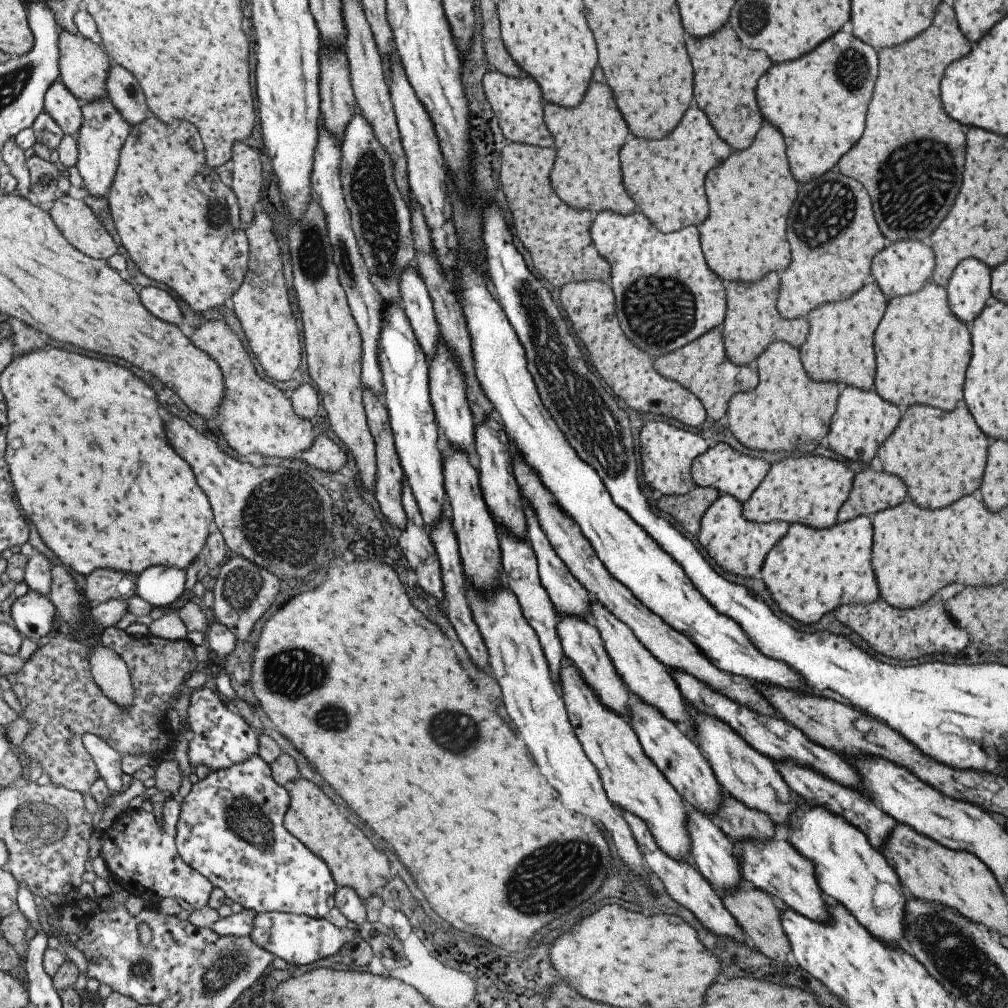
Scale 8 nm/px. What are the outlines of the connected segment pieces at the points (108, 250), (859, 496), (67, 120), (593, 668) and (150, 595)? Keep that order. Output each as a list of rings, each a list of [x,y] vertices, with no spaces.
[[[58,194],[53,201],[53,207],[47,212],[73,248],[89,258],[104,261],[116,253],[113,238],[82,200],[73,199],[69,194]]]
[[[870,469],[863,470],[863,472],[855,473],[852,485],[847,497],[847,500],[839,507],[837,511],[837,523],[844,523],[851,520],[861,514],[869,516],[869,514],[875,514],[883,508],[893,508],[897,504],[901,504],[905,498],[905,488],[903,488],[903,482],[895,476],[889,476],[885,471],[873,472]]]
[[[57,79],[47,88],[43,97],[45,111],[65,135],[75,136],[82,123],[81,103]]]
[[[559,615],[556,633],[562,653],[576,668],[581,680],[597,695],[599,702],[606,709],[611,709],[611,712],[622,716],[625,720],[629,719],[631,711],[627,706],[627,700],[629,700],[627,690],[623,687],[623,681],[611,664],[605,652],[600,634],[591,621],[585,621],[579,617],[561,617]]]
[[[155,565],[138,574],[136,595],[152,607],[169,607],[183,592],[185,570],[167,565]]]

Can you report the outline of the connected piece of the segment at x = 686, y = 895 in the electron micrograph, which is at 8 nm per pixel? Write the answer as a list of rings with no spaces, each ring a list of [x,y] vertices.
[[[620,811],[621,816],[625,819],[625,822],[629,825],[631,834],[634,836],[635,842],[638,844],[638,849],[642,852],[644,864],[647,866],[649,872],[653,872],[657,875],[657,878],[661,880],[665,892],[669,895],[671,900],[674,900],[686,908],[693,914],[699,921],[699,924],[715,934],[715,936],[726,936],[741,942],[743,931],[741,927],[735,922],[732,914],[723,906],[720,896],[712,886],[695,870],[690,862],[681,862],[673,860],[670,856],[667,856],[656,844],[648,831],[645,823],[636,816],[633,816],[627,811]]]

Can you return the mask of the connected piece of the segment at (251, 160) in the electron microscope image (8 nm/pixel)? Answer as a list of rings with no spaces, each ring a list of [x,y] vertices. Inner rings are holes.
[[[235,140],[230,148],[230,159],[233,162],[231,166],[231,190],[236,196],[238,202],[238,217],[243,225],[246,227],[253,220],[254,212],[259,206],[255,206],[259,200],[259,190],[261,190],[261,160],[259,154],[255,150],[251,150],[249,146]]]

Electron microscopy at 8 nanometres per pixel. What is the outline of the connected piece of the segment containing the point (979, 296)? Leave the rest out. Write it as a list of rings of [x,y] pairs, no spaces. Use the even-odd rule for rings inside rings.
[[[974,258],[963,259],[947,283],[949,310],[961,322],[973,322],[991,300],[990,268]]]

